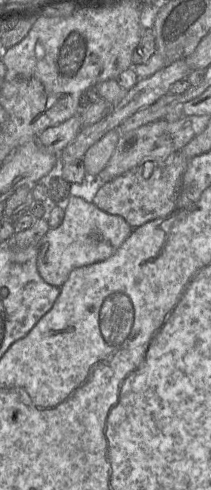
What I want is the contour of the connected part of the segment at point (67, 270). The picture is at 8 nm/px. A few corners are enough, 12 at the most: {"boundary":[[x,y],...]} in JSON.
{"boundary":[[70,196],[38,244],[39,275],[59,288],[111,257],[133,230]]}

